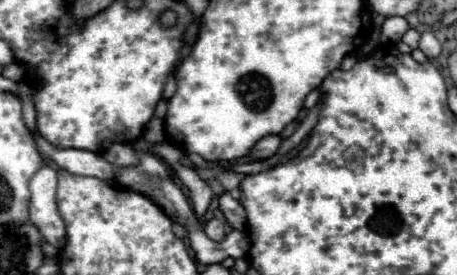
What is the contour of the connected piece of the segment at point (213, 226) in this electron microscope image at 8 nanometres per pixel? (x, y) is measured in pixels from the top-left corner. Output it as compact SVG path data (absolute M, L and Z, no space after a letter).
M209 220L205 224L205 234L213 240L213 242L221 242L225 238L225 224L219 220Z

